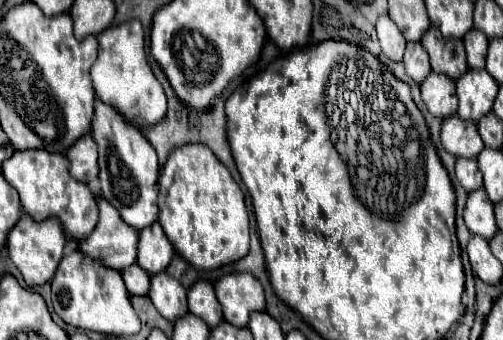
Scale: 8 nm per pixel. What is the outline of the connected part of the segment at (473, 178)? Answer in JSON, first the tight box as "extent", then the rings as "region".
{"extent":[455,157,483,193],"region":[[[459,157],[459,159],[457,159],[457,165],[455,165],[455,175],[457,175],[457,181],[459,181],[459,183],[465,187],[465,191],[469,191],[469,193],[483,187],[483,177],[479,175],[479,167],[477,167],[475,159]]]}

